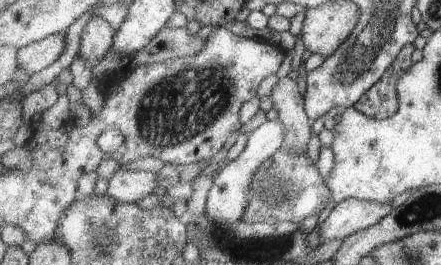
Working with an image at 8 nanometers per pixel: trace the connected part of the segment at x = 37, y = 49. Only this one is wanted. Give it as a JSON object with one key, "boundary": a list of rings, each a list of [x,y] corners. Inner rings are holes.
{"boundary":[[[66,32],[52,34],[46,39],[18,50],[18,65],[29,74],[38,73],[58,61],[66,47]]]}

